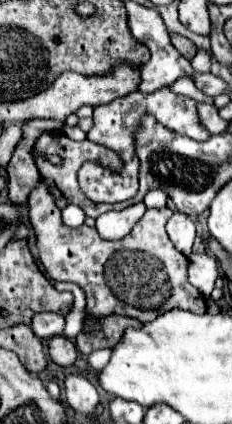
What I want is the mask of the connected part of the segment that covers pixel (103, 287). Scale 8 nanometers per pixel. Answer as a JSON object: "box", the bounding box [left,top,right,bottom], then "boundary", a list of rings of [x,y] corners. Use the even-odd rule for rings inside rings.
{"box":[29,182,207,322],"boundary":[[[43,182],[29,196],[29,222],[37,238],[41,264],[53,280],[75,282],[87,296],[87,314],[95,318],[123,314],[137,318],[139,322],[151,322],[173,308],[205,314],[207,306],[201,292],[187,280],[189,260],[177,252],[165,232],[171,214],[169,208],[147,210],[129,236],[107,242],[87,224],[79,228],[65,226],[61,210],[55,206],[55,200]]]}

